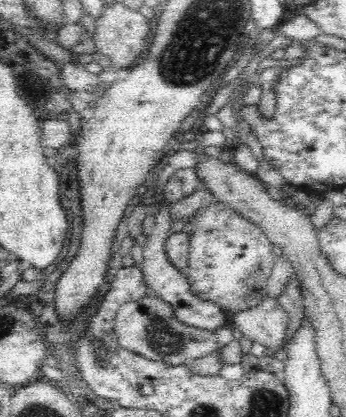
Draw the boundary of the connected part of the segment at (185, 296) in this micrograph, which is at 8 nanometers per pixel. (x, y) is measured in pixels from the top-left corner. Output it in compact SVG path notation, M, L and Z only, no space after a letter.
M163 200L159 203L159 209L154 211L154 228L147 236L146 244L143 247L143 260L140 268L142 269L142 274L147 284L146 295L159 296L169 303L171 308L175 310L175 316L177 316L181 322L201 328L203 331L215 333L217 329L223 329L223 327L229 325L225 308L217 302L195 296L195 291L191 288L189 278L169 260L165 243L167 243L167 237L171 235L171 225L173 225L174 221L173 215L171 215L171 209L173 209L173 203L169 201Z

